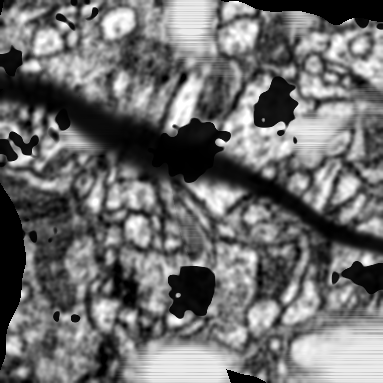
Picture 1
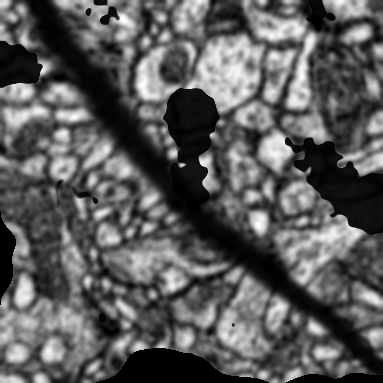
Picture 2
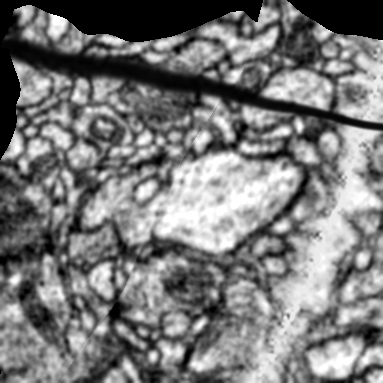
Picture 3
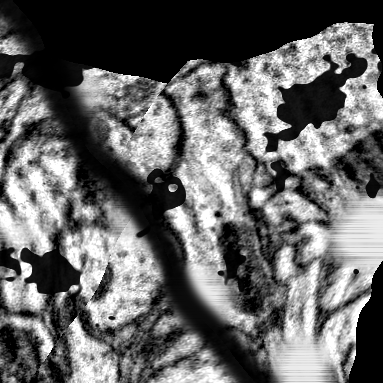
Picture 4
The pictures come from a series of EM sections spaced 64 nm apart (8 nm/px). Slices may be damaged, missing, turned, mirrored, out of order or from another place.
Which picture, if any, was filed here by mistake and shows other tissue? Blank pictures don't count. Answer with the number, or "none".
4

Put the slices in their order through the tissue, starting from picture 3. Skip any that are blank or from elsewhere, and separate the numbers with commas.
3, 1, 2

